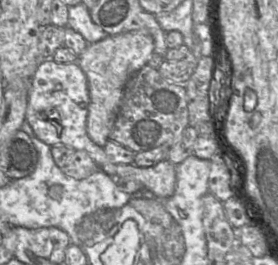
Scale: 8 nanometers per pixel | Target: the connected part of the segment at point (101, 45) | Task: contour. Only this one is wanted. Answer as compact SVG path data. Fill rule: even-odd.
M133 30L88 44L78 56L77 63L86 75L90 102L87 115L87 133L100 147L109 140L119 110L123 91L129 78L144 67L154 50L154 41L147 30Z

